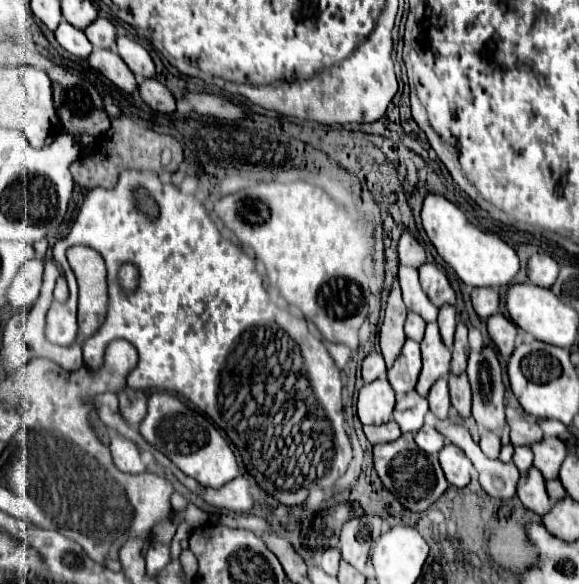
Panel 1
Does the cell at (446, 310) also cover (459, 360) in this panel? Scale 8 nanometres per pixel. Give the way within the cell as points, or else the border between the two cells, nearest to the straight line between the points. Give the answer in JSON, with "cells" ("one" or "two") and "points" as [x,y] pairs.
{"cells":"two","points":[[451,349],[453,348],[453,337],[455,334],[457,321],[459,319]]}

